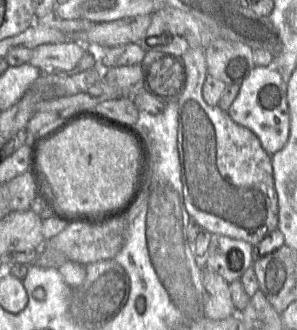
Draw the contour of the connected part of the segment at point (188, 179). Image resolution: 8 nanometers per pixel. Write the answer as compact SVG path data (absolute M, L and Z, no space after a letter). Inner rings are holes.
M190 48L181 57L186 82L177 102L177 149L184 205L190 218L201 229L255 246L266 235L278 229L278 196L274 187L271 156L265 152L258 137L251 130L233 121L218 105L208 105L204 100L202 87L208 75L204 50Z

